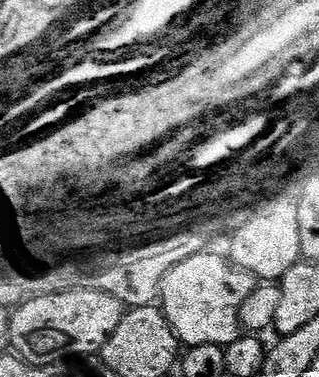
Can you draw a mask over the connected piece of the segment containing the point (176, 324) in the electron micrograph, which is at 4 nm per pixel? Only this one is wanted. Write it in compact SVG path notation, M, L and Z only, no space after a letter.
M205 254L187 255L166 273L161 282L159 306L186 348L195 345L226 347L238 339L243 333L237 317L239 305L255 286L254 276L249 272L240 269L225 271L224 258Z

